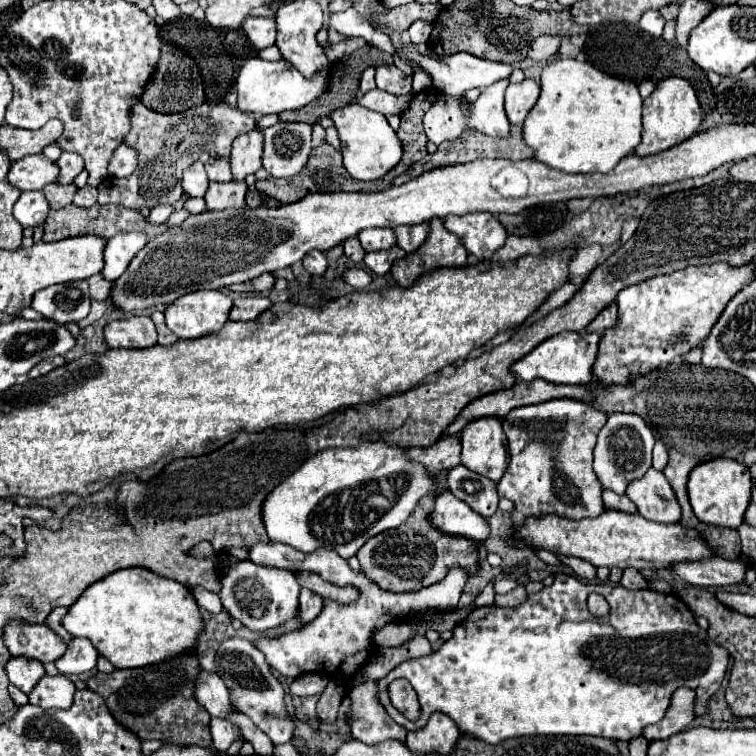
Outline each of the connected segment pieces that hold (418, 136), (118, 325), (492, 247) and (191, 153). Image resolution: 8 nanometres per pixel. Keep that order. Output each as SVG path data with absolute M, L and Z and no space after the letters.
M429 88L429 90L423 90L419 92L411 106L401 114L401 126L397 130L397 136L399 140L403 142L403 158L401 162L393 168L393 178L403 174L405 170L409 170L413 164L417 164L425 154L425 142L427 142L427 136L423 132L423 126L421 126L421 120L425 116L425 112L429 110L429 106L437 100L437 90Z
M131 316L109 322L105 340L111 348L147 348L157 344L157 332L149 316Z
M467 214L465 218L449 216L449 218L443 218L443 222L451 234L459 236L459 240L463 242L467 252L475 254L479 260L491 260L493 254L505 244L505 238L507 238L505 228L501 226L501 222L493 214Z
M137 102L131 112L131 132L125 142L137 146L139 166L129 178L107 178L99 190L99 204L123 204L125 208L155 208L159 204L175 204L181 190L181 174L187 164L193 164L201 152L215 150L217 156L229 156L231 144L239 134L249 134L255 128L253 114L241 114L227 104L201 104L175 114L161 114Z

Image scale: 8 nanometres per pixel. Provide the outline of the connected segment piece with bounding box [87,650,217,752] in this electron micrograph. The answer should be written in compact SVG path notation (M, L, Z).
M193 650L193 652L183 652L175 658L167 658L159 664L151 664L151 666L141 666L141 668L129 668L129 670L115 670L111 672L109 676L107 674L95 674L87 680L87 686L89 690L97 692L109 712L113 714L113 718L125 726L129 732L137 734L141 740L163 740L165 744L173 744L173 746L203 746L203 748L209 748L213 752L215 746L213 746L213 740L211 740L211 732L209 732L209 712L203 710L203 706L197 702L195 698L195 684L197 684L197 676L201 672L201 662L199 662L199 650Z

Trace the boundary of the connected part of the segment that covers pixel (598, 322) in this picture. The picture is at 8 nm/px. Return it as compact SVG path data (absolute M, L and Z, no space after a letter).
M611 302L607 308L603 308L603 310L597 314L597 318L595 318L585 330L587 330L587 332L603 332L603 330L615 326L615 322L617 322L617 304Z

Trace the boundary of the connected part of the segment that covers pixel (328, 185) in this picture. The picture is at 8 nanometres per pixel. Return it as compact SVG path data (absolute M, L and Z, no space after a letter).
M321 144L319 148L313 148L309 154L309 162L305 164L305 168L295 174L293 178L267 178L267 180L257 180L255 186L259 192L275 198L277 202L297 202L299 198L311 194L311 192L339 192L339 190L347 190L347 186L351 184L351 176L347 174L345 166L343 166L343 158L341 152L337 152L331 144Z

